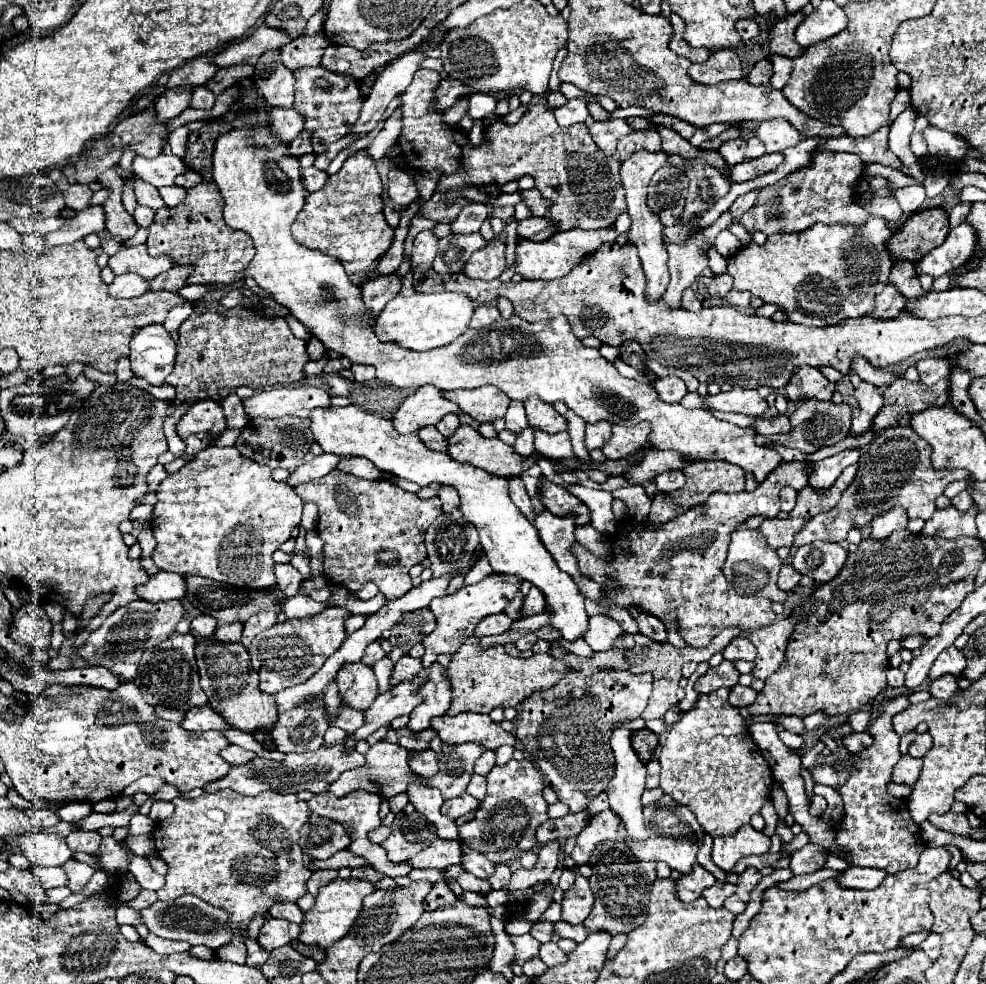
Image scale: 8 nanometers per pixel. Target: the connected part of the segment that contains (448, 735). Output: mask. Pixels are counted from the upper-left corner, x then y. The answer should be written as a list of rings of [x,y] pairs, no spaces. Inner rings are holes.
[[[461,713],[455,717],[441,715],[431,721],[431,729],[437,731],[441,741],[447,741],[451,745],[473,741],[491,751],[495,751],[501,745],[515,745],[515,737],[507,733],[499,723],[493,723],[489,715],[477,713]]]

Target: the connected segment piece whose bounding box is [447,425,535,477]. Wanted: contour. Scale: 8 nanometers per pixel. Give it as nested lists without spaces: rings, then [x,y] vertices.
[[[467,425],[459,427],[451,439],[447,439],[447,445],[447,453],[455,461],[475,465],[499,477],[519,477],[525,469],[535,465],[535,457],[529,457],[525,461],[523,457],[515,455],[513,447],[505,445],[501,439],[485,439],[477,429]]]

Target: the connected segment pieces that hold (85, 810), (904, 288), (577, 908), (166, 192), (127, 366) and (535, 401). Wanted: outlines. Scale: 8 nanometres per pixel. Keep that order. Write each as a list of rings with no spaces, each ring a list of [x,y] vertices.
[[[79,801],[67,803],[67,805],[63,805],[63,807],[57,809],[57,817],[59,817],[61,821],[69,821],[69,823],[81,821],[81,819],[87,817],[89,813],[91,813],[91,805],[89,805],[89,803],[79,803]]]
[[[897,261],[891,269],[889,283],[895,285],[909,301],[917,301],[919,297],[927,295],[927,291],[919,283],[919,275],[915,273],[915,265],[911,261]]]
[[[577,873],[577,881],[571,891],[565,893],[563,897],[563,915],[561,919],[571,925],[579,925],[587,919],[587,915],[593,909],[593,893],[589,889],[589,881]]]
[[[177,185],[163,187],[163,189],[159,189],[159,197],[163,197],[167,207],[177,207],[185,199],[185,189],[177,187]]]
[[[119,357],[119,363],[117,363],[117,371],[115,371],[119,383],[125,383],[133,377],[131,373],[131,363],[129,363],[129,357]]]
[[[531,397],[525,401],[525,411],[531,427],[537,427],[545,433],[559,433],[567,431],[567,421],[561,417],[551,405],[545,401],[539,401],[539,397]]]

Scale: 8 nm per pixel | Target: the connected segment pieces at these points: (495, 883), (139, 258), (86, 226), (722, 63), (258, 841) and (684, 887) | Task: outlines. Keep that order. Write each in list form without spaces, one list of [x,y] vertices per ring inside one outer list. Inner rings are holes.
[[[497,863],[495,865],[495,873],[491,873],[491,877],[487,877],[487,881],[491,883],[493,889],[507,889],[509,879],[511,879],[511,871],[503,863]]]
[[[135,245],[135,247],[121,247],[113,257],[109,257],[109,267],[115,275],[137,273],[141,277],[155,279],[159,273],[171,269],[173,263],[165,255],[161,257],[147,255],[145,245]]]
[[[101,205],[87,207],[87,209],[79,211],[75,217],[67,219],[65,225],[59,231],[47,233],[45,237],[41,237],[41,245],[55,247],[55,245],[75,243],[75,241],[83,239],[89,233],[99,233],[103,229],[103,223],[105,223],[103,207]]]
[[[717,49],[705,63],[693,63],[689,77],[701,85],[717,85],[721,81],[741,79],[743,65],[733,49]]]
[[[223,789],[219,793],[203,793],[201,797],[197,799],[175,799],[173,801],[175,805],[175,813],[171,819],[165,819],[165,821],[159,821],[155,825],[155,831],[153,831],[153,839],[155,839],[155,849],[157,853],[163,857],[163,861],[169,865],[169,873],[165,877],[165,885],[157,891],[157,897],[161,901],[167,901],[167,899],[177,899],[181,895],[195,895],[195,897],[201,897],[203,901],[211,903],[213,907],[221,907],[225,909],[229,915],[231,915],[231,921],[235,925],[239,925],[239,929],[247,929],[249,921],[253,915],[257,913],[267,913],[269,907],[275,903],[275,901],[297,901],[299,897],[303,897],[307,893],[307,877],[311,877],[311,871],[307,871],[307,867],[303,865],[303,851],[299,849],[299,829],[303,827],[303,823],[307,823],[309,819],[309,809],[307,809],[307,803],[305,801],[299,801],[297,795],[293,793],[287,793],[287,795],[281,795],[281,793],[275,793],[275,791],[265,791],[265,793],[259,793],[255,797],[249,797],[249,795],[241,795],[241,793],[235,793],[231,789]]]
[[[695,863],[693,869],[691,869],[691,873],[681,875],[675,881],[675,895],[677,895],[679,901],[691,903],[691,901],[695,901],[701,895],[703,889],[711,887],[713,883],[715,883],[715,877],[709,871],[705,871],[701,865]]]

